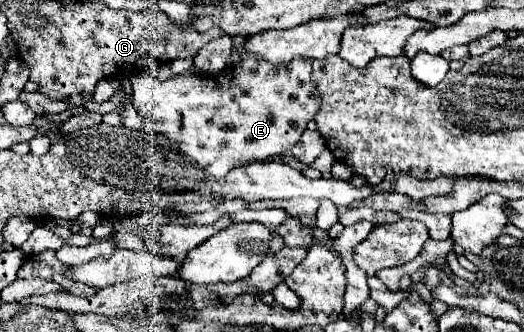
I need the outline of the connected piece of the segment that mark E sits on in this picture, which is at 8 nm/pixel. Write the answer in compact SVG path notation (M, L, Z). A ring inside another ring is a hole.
M243 36L234 38L242 60L218 74L184 72L164 82L150 74L132 76L132 106L148 130L166 136L214 176L224 176L226 170L246 162L284 154L320 110L320 94L312 84L312 60L294 58L288 66L272 66L248 54L244 42Z

